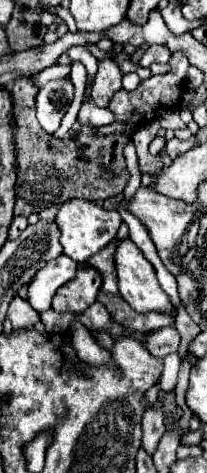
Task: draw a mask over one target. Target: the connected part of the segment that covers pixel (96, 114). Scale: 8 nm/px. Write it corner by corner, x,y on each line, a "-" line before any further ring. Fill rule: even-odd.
88,99
86,103
82,103
82,109
78,113
78,119
80,121
86,121
90,125
110,125
116,117
110,109
100,109
100,107
94,107
92,99

